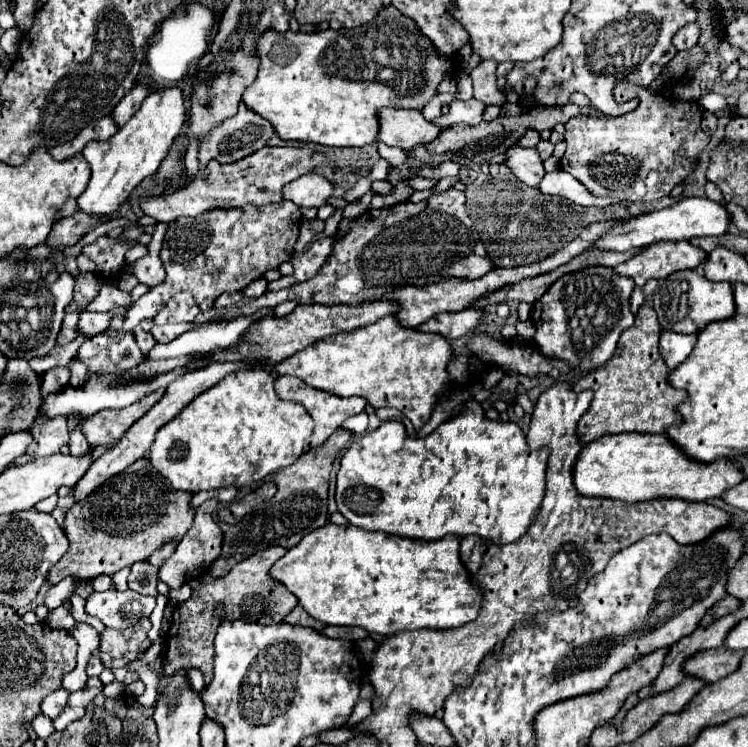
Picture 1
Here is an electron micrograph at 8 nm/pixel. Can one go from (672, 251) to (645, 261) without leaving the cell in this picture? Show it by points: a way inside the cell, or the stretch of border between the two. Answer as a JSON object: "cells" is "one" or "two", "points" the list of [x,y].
{"cells":"one","points":[[645,258]]}

